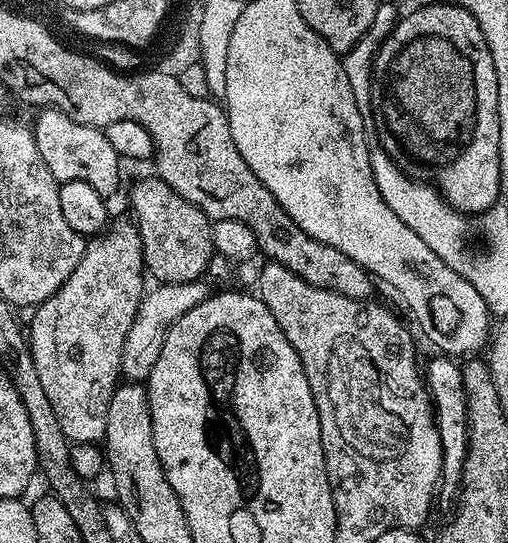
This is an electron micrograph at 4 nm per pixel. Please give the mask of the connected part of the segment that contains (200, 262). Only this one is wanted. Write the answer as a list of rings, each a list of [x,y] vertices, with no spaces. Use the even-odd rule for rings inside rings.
[[[154,174],[131,186],[130,204],[134,207],[132,219],[142,239],[142,263],[145,271],[155,276],[158,284],[191,284],[193,280],[202,280],[207,275],[210,262],[216,256],[210,233],[212,222],[195,204],[188,202],[188,198],[180,198],[180,194],[176,194],[168,182],[159,180]]]

